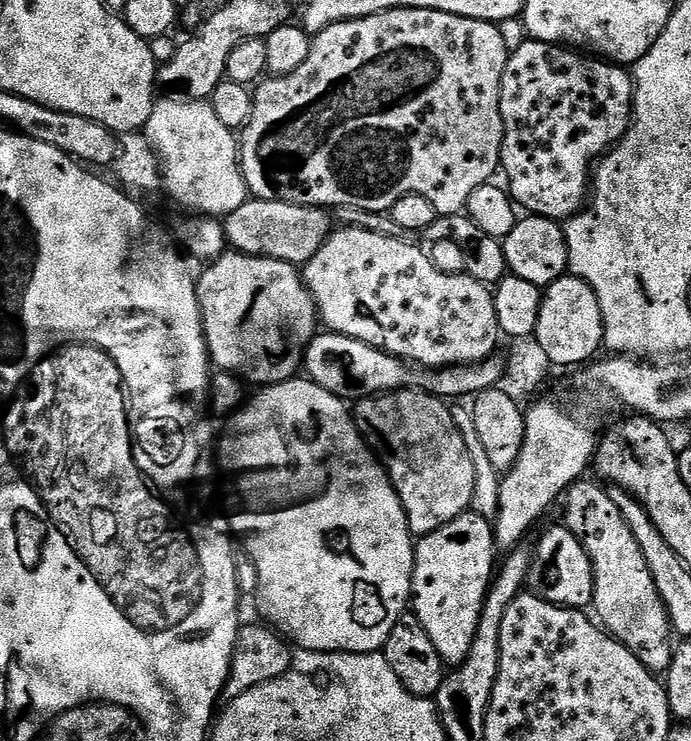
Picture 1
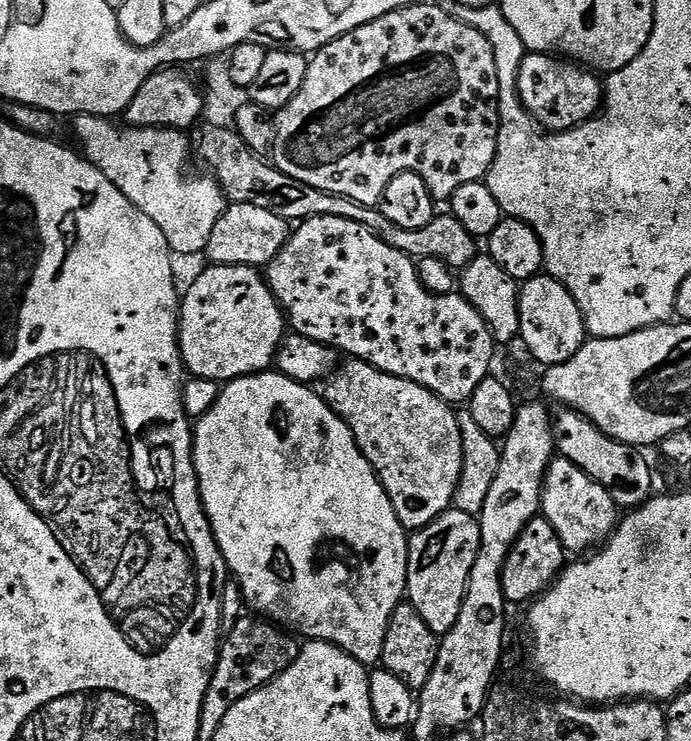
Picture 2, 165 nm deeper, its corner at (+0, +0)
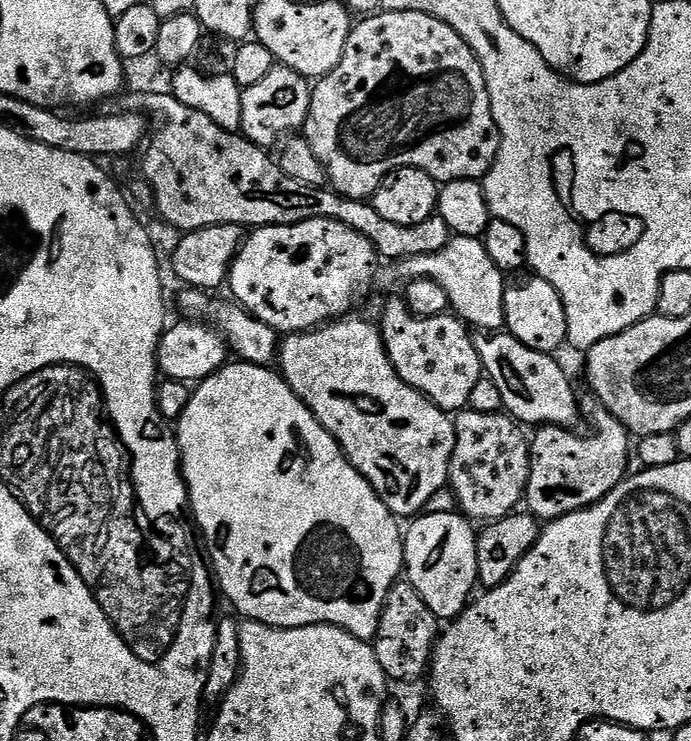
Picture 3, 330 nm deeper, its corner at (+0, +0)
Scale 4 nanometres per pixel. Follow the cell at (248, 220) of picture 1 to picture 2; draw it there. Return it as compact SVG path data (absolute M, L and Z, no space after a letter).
M229 203L214 230L211 231L206 256L212 264L222 266L246 266L257 270L263 269L280 253L290 235L289 221L283 220L270 210L253 204Z

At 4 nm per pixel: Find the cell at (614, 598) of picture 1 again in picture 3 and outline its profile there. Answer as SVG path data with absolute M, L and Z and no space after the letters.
M599 406L593 408L592 433L589 436L579 436L579 431L567 428L540 426L535 429L536 437L534 435L531 437L532 465L528 475L526 508L541 522L557 520L559 516L565 516L596 504L602 498L606 498L606 494L610 494L610 490L617 488L629 475L630 433L628 429L622 426L622 422L618 422L618 418L614 418L614 414L610 414Z

